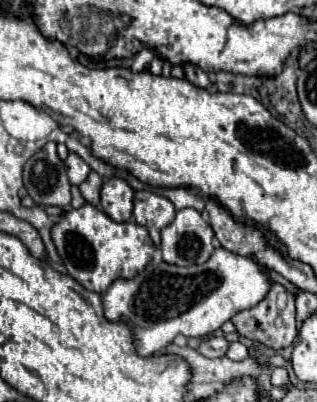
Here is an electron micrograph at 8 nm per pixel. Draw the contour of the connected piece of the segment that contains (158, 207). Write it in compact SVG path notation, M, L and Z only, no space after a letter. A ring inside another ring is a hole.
M137 190L135 192L135 208L133 208L133 220L149 230L149 236L155 246L161 244L161 230L173 222L175 218L175 206L169 198L149 192L149 190Z

